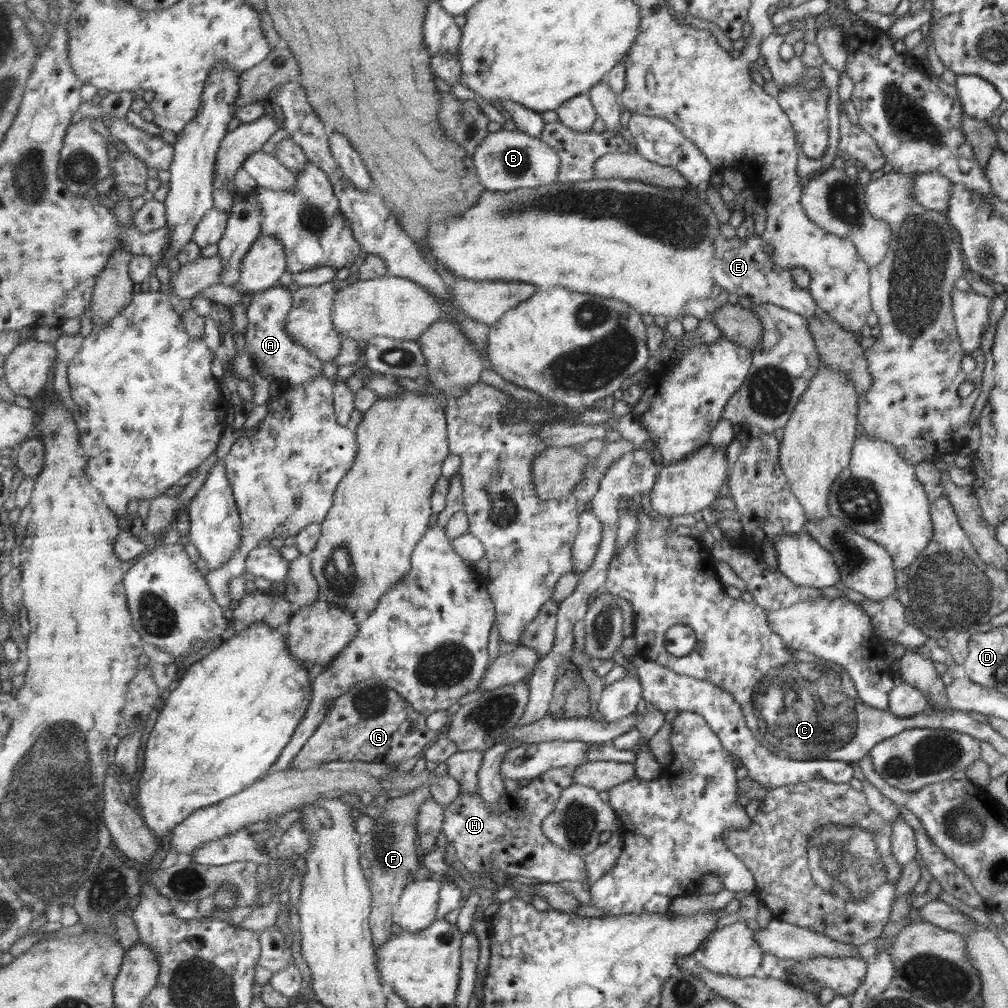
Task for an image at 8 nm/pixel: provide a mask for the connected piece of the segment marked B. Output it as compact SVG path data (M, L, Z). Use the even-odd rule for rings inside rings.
M517 129L490 132L474 152L474 163L486 190L501 192L557 184L562 165L555 148L543 142L539 136Z

